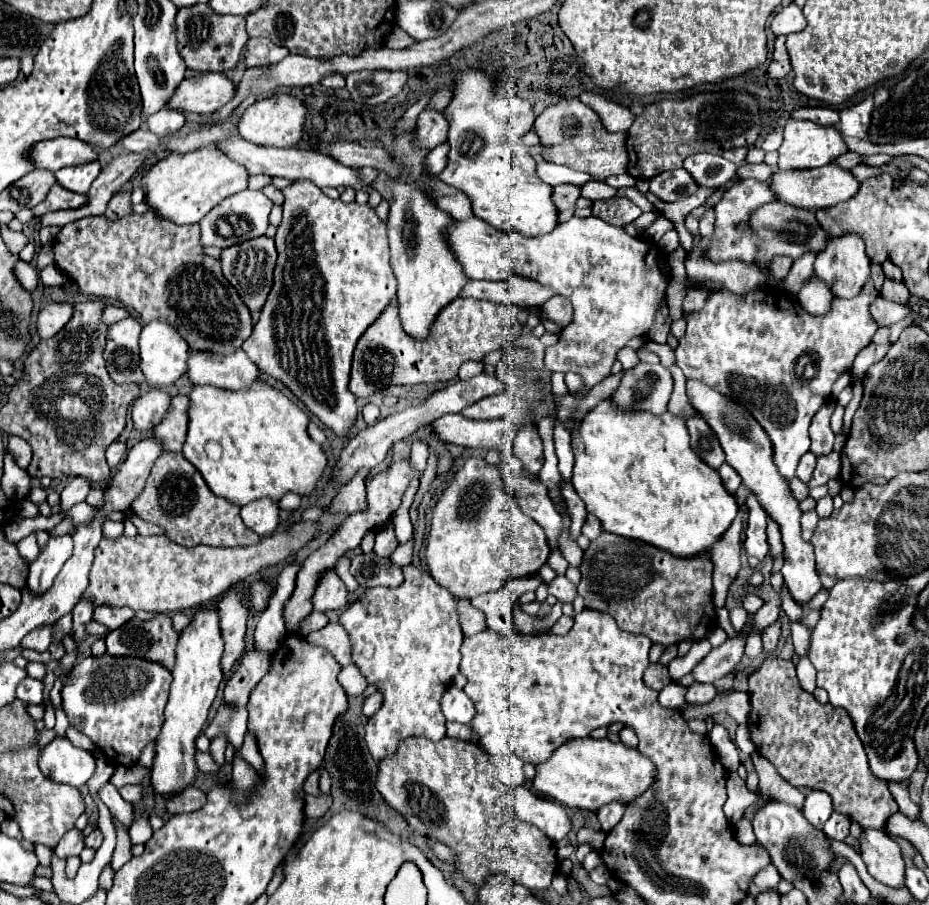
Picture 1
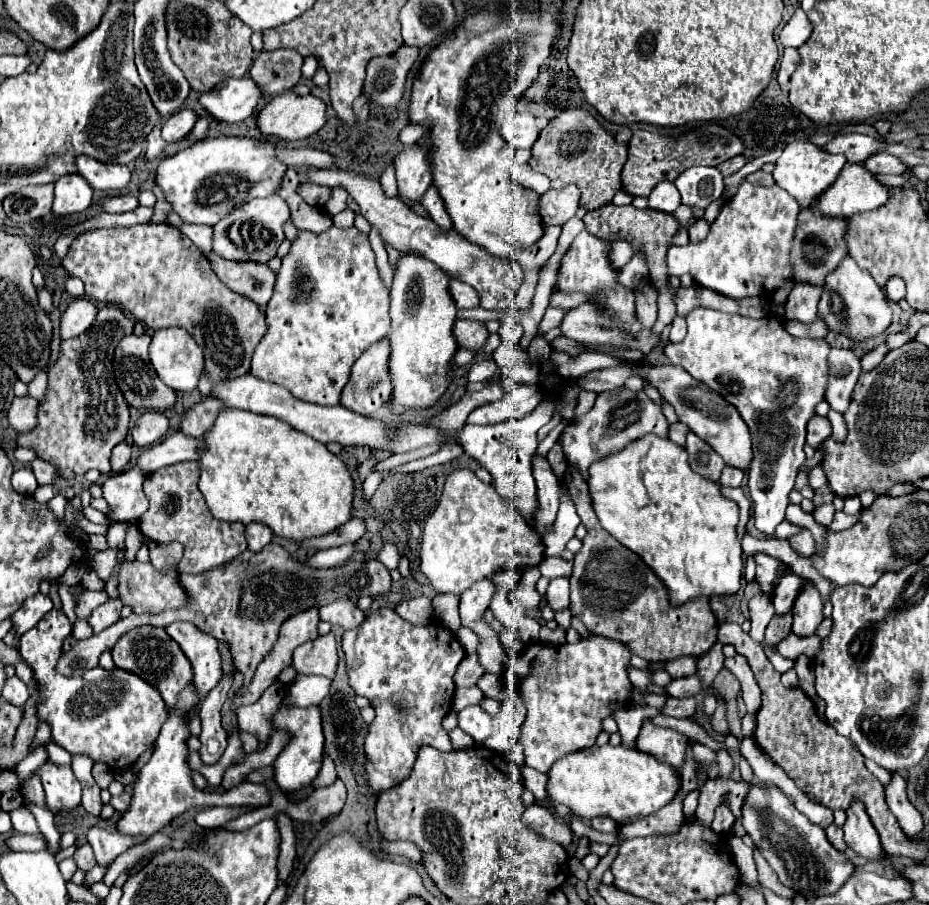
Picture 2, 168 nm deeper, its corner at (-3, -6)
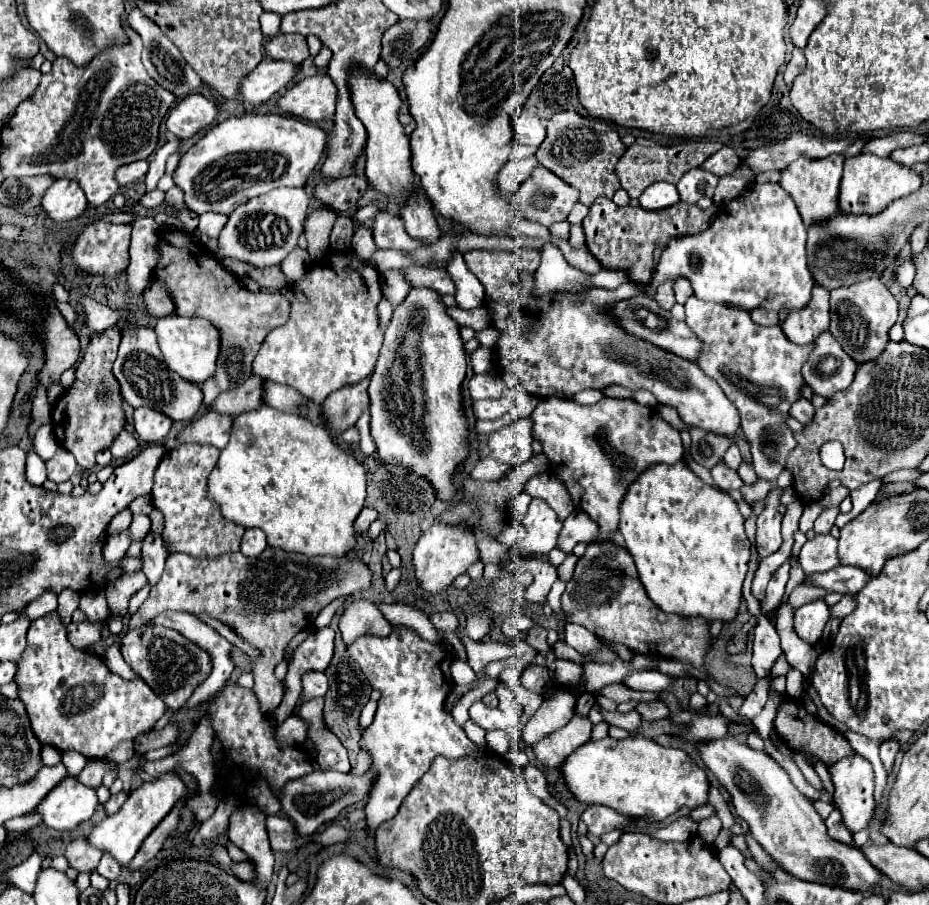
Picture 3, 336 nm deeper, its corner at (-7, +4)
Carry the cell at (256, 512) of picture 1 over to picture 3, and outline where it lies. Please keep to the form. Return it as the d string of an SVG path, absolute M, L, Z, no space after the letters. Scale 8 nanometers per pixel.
M246 529L244 537L242 537L242 547L240 551L246 557L256 557L266 549L266 533L262 529Z

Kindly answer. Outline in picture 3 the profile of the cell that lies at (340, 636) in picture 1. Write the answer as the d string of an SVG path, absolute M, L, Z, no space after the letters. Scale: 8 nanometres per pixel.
M332 627L316 629L294 651L294 661L290 663L288 675L286 675L286 689L284 689L282 703L268 717L274 727L280 725L288 715L292 715L292 709L296 707L298 693L300 693L300 675L310 669L314 669L314 671L328 669L332 655L334 655L334 635L336 633Z

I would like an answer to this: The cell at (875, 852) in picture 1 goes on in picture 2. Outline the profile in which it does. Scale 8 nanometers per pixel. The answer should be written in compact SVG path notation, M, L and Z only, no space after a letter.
M860 801L852 803L852 807L846 809L846 823L842 831L844 831L844 841L850 849L866 857L868 861L880 861L882 845L878 839L878 831L870 823L870 817Z

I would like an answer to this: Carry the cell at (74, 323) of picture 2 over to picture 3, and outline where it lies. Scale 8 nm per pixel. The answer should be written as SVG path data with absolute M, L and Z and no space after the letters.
M88 295L80 297L80 305L82 305L82 313L86 317L86 325L92 331L104 331L106 327L112 327L112 323L120 321L120 309L114 311Z

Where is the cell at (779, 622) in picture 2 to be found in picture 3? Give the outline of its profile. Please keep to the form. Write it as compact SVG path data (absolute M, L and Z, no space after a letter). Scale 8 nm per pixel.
M802 583L802 585L798 585L798 587L792 591L792 595L788 597L788 603L790 603L794 609L798 609L798 607L802 607L804 603L810 603L810 601L822 597L822 595L824 595L824 589L816 589L816 587L810 587L810 585Z

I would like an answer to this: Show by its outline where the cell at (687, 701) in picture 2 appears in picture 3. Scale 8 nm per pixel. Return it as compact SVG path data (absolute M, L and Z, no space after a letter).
M644 701L636 707L636 711L640 711L646 721L668 719L668 705L664 701Z

